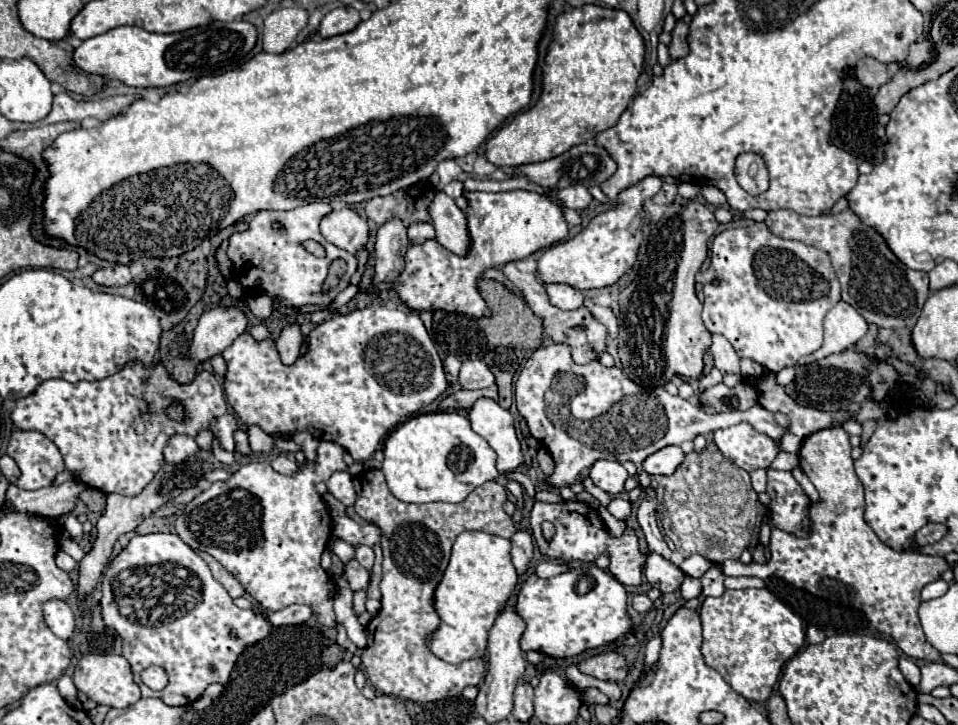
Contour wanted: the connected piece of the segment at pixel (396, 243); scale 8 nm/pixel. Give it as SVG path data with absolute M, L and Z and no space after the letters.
M399 217L385 221L375 239L375 281L393 281L403 271L403 251L407 251L407 227Z

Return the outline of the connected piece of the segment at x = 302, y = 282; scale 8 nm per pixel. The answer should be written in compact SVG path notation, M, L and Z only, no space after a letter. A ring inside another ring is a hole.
M309 203L305 207L297 207L291 211L257 211L253 215L253 219L249 221L249 227L245 231L239 231L239 233L229 237L227 255L233 261L235 279L241 285L245 285L251 293L267 293L269 297L273 297L275 309L279 305L327 307L343 289L349 287L349 279L357 271L355 255L331 245L319 233L319 221L323 219L323 215L327 215L327 211L331 211L331 207L327 203ZM273 221L281 221L285 225L285 229L273 231L273 227L271 227ZM307 239L319 241L325 247L327 255L323 259L319 259L319 257L313 257L311 253L307 253L301 247L301 243ZM335 259L347 261L347 273L339 281L337 289L333 289L329 293L321 293L323 281L327 279L327 273L329 273L329 265Z

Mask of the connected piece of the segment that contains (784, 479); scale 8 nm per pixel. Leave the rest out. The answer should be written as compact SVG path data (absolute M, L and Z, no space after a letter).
M767 469L767 493L771 497L769 515L777 529L797 535L811 535L811 519L809 507L811 501L793 477L791 471L775 471Z

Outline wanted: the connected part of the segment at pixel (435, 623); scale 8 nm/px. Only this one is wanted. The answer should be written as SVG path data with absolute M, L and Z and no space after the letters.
M367 469L357 475L355 511L359 517L373 521L383 529L383 579L381 579L381 611L365 627L367 647L361 655L369 683L393 697L415 703L431 703L457 697L467 685L479 685L485 677L483 659L467 659L459 665L435 657L427 641L439 629L439 615L433 607L435 589L447 569L451 547L463 531L485 531L499 537L513 535L513 521L503 511L507 491L497 481L477 487L461 503L403 503L389 491L379 469Z

